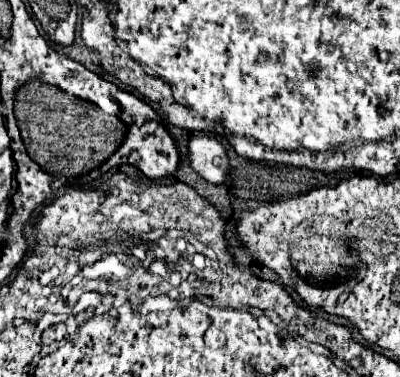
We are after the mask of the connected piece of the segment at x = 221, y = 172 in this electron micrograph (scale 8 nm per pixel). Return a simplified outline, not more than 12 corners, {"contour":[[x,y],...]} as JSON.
{"contour":[[192,137],[194,171],[226,183],[230,157],[218,139]]}

